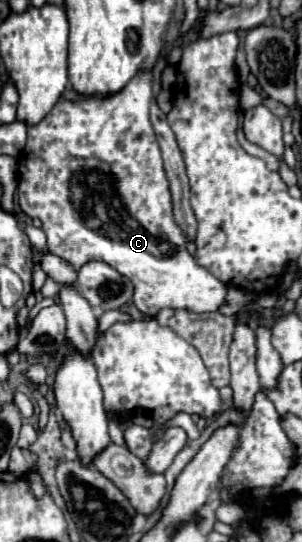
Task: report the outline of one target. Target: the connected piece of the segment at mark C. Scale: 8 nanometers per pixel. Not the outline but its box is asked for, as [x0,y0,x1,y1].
[18,71,226,317]

